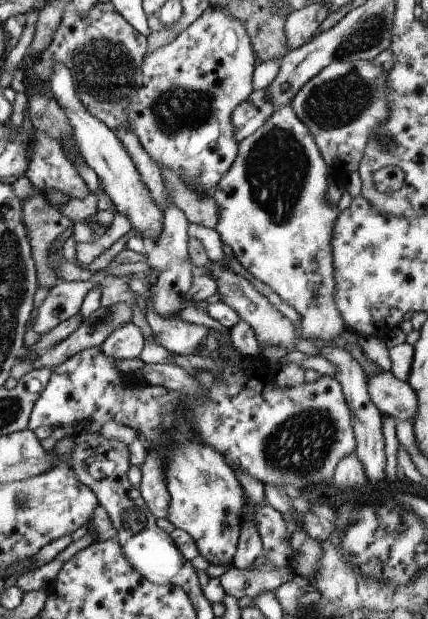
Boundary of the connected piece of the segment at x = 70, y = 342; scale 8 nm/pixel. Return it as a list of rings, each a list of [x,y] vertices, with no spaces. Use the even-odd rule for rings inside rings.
[[[125,303],[99,307],[82,320],[79,327],[65,340],[55,344],[36,357],[32,369],[51,368],[79,351],[99,348],[99,345],[115,330],[132,321],[132,311]]]

